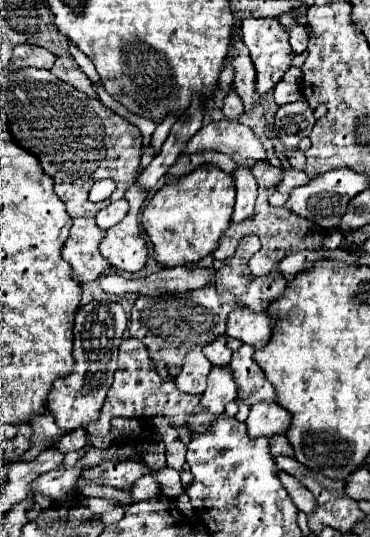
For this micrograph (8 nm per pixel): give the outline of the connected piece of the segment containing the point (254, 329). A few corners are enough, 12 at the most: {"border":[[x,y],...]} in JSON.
{"border":[[237,308],[225,334],[259,350],[271,340],[267,312]]}

